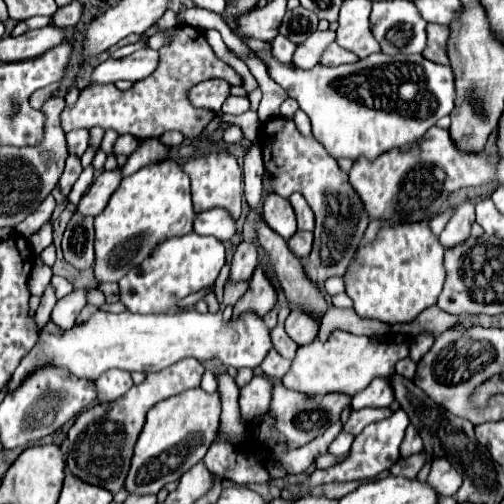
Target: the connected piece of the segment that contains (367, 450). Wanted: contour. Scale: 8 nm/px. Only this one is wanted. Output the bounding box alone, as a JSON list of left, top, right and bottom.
[302,409,410,489]

